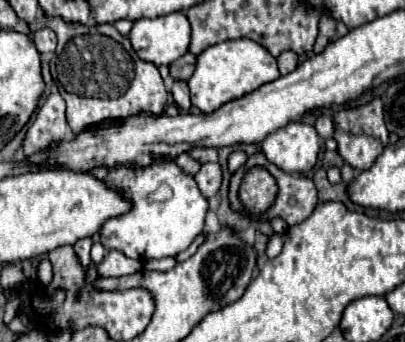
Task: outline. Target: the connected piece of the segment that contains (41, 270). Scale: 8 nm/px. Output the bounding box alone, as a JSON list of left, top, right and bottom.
[38,256,52,284]

